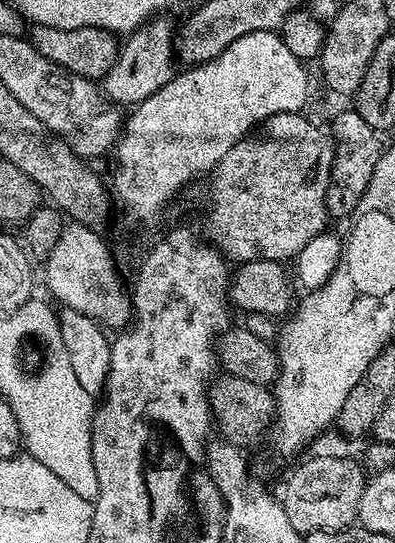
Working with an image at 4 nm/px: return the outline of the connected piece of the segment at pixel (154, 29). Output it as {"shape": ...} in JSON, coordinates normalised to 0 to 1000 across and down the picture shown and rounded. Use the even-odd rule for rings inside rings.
{"shape":[[[392,31],[362,50],[349,50],[347,55],[316,66],[299,96],[299,109],[284,120],[284,127],[273,127],[273,134],[258,147],[261,173],[284,190],[304,197],[311,197],[309,193],[349,195],[441,144],[446,50],[420,35],[428,33]]]}

